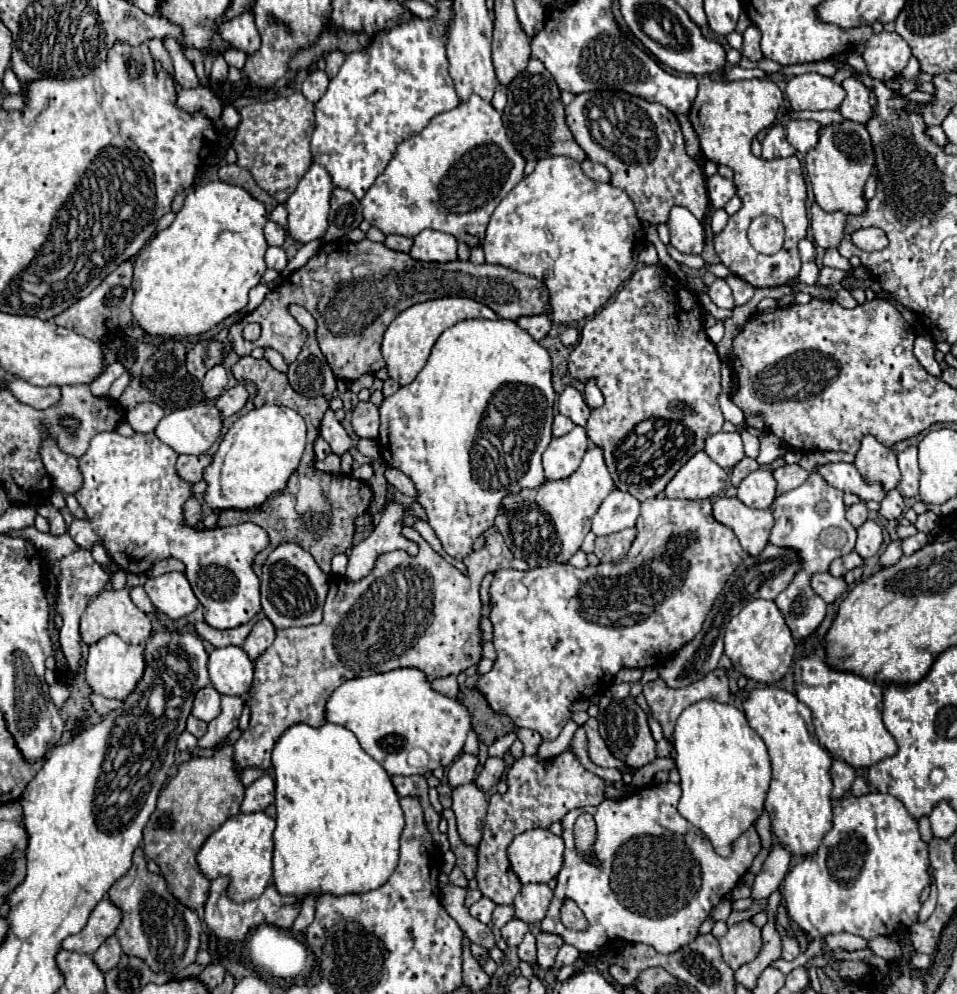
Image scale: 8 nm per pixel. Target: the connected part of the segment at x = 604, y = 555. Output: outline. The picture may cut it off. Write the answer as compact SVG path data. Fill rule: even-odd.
M626 528L616 534L600 536L600 538L596 538L594 554L600 558L600 562L622 560L628 554L628 548L632 546L634 538L636 538L636 528Z

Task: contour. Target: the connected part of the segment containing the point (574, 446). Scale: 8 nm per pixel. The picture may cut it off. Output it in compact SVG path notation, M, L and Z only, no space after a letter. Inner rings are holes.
M574 426L574 430L568 432L566 436L552 438L550 446L542 456L546 478L560 480L572 476L580 466L586 450L588 450L588 436L582 426Z

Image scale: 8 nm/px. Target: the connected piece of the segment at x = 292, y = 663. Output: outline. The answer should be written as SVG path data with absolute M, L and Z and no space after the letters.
M410 526L402 528L402 536L416 542L420 546L416 556L406 554L404 550L394 550L376 562L376 568L360 582L348 584L340 576L332 578L332 588L328 592L324 604L324 618L318 626L304 628L284 628L276 632L276 640L272 646L256 660L254 664L254 684L246 694L244 702L250 706L250 726L234 744L234 764L238 770L244 768L262 768L272 770L272 748L276 740L292 726L292 724L308 724L320 726L322 712L328 696L346 680L358 676L370 676L378 672L390 672L396 668L418 668L426 672L426 680L432 682L442 676L458 676L466 668L474 666L480 656L480 580L486 572L494 572L500 568L516 568L528 570L528 564L520 558L514 558L510 548L506 546L502 534L492 534L486 538L486 546L480 552L472 552L466 556L464 564L468 568L468 578L462 576L452 564L448 564L442 556L438 556L428 542Z

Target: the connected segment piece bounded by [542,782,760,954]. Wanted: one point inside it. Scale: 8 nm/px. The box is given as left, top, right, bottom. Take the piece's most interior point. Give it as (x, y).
(659, 879)

